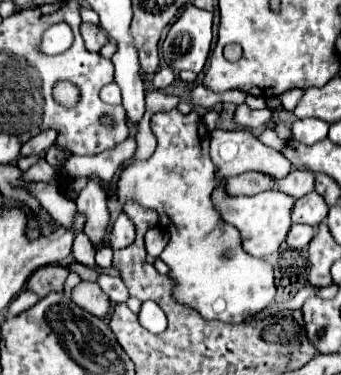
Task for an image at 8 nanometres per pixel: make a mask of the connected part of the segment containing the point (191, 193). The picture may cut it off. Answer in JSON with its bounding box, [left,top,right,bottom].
[118,109,274,323]

